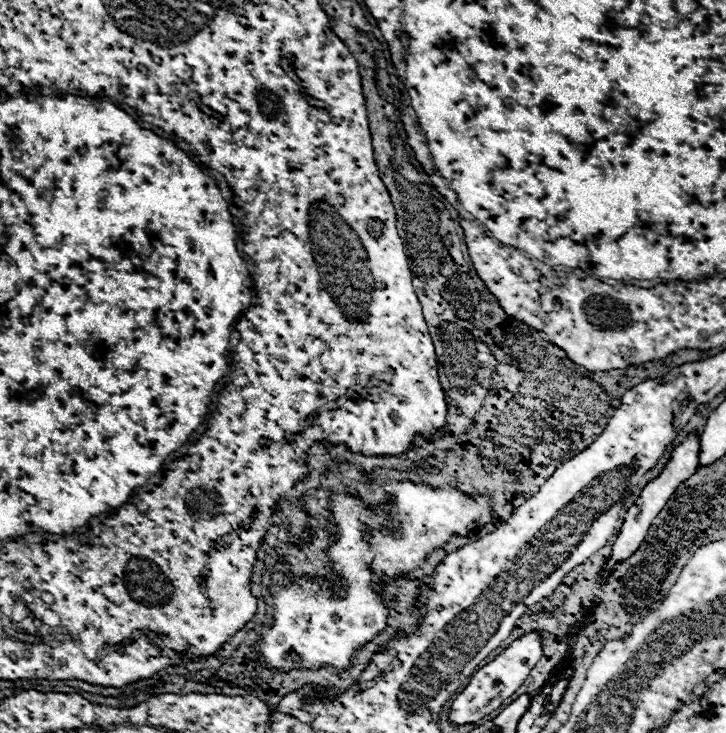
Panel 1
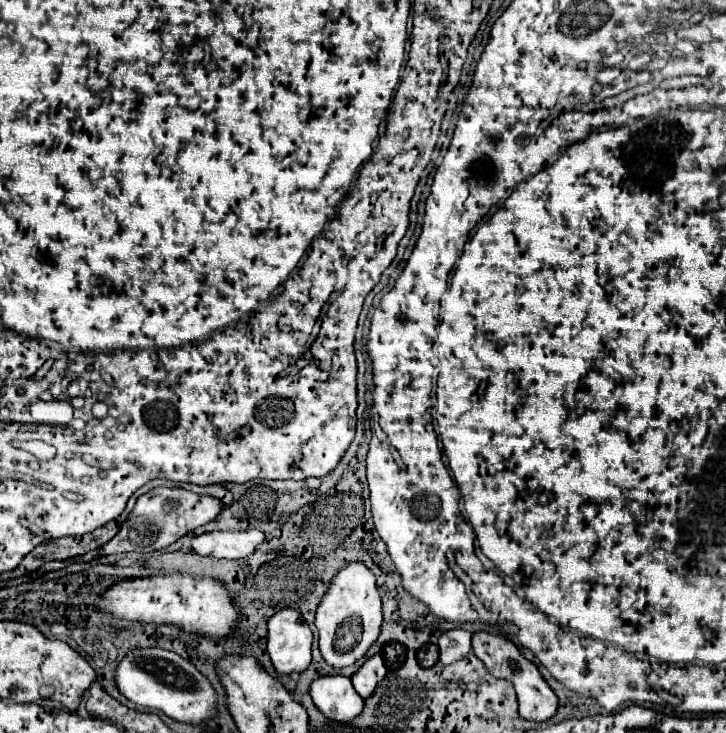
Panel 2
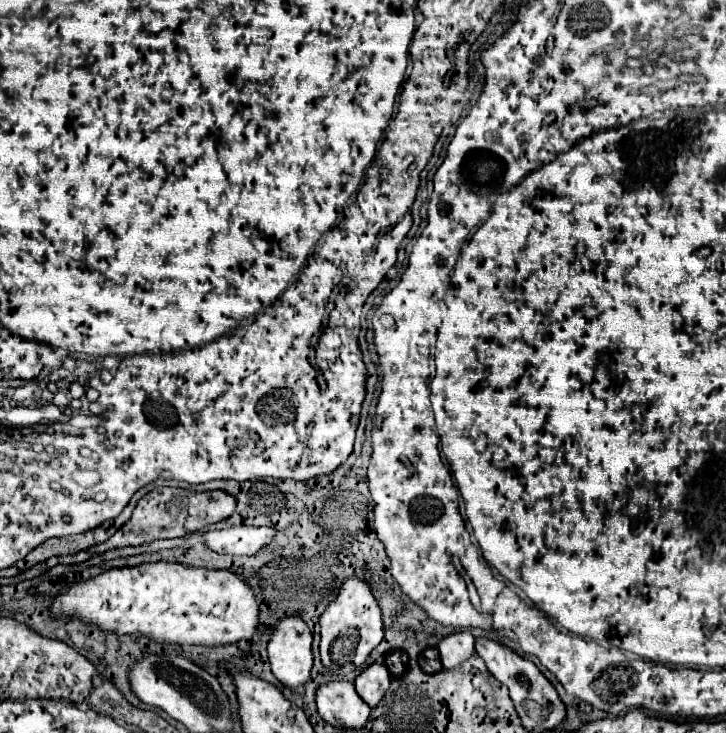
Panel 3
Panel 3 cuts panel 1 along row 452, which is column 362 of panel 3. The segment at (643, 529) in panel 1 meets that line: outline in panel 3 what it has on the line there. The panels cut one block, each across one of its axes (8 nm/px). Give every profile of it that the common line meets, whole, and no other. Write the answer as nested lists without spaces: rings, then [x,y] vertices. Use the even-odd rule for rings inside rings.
[[[374,662],[364,672],[358,674],[354,686],[360,698],[370,708],[374,708],[382,700],[382,692],[386,692],[386,688],[390,686],[390,672],[382,662]]]

